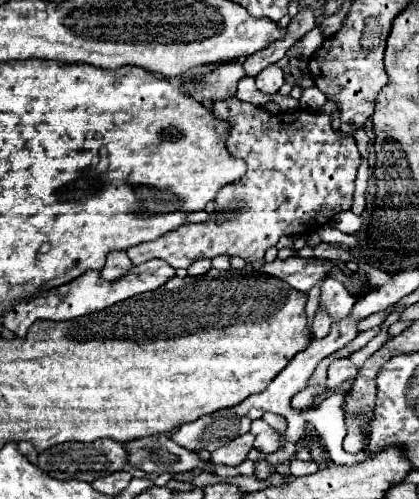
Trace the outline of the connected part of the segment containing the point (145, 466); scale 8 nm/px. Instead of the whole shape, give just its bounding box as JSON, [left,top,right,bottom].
[125,434,255,476]

